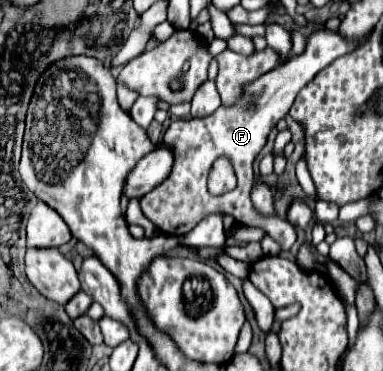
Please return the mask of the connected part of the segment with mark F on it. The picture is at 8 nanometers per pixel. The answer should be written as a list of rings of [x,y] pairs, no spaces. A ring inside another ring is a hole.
[[[318,29],[308,37],[308,47],[304,55],[292,57],[286,63],[278,65],[276,69],[264,73],[254,83],[246,85],[244,97],[234,107],[220,107],[216,113],[202,117],[202,119],[178,119],[170,124],[163,136],[163,142],[172,150],[174,165],[170,177],[160,183],[154,191],[140,199],[142,213],[166,235],[184,237],[192,231],[206,215],[224,213],[232,215],[238,225],[258,227],[264,229],[274,241],[282,245],[282,251],[288,251],[296,243],[296,229],[276,215],[258,215],[250,201],[250,189],[254,183],[254,169],[252,163],[266,145],[268,133],[276,125],[278,119],[286,117],[292,101],[296,99],[298,91],[314,79],[318,71],[330,65],[334,59],[354,51],[362,41],[344,41],[340,33]],[[228,155],[234,157],[234,169],[238,175],[238,187],[224,193],[222,197],[214,197],[208,193],[206,177],[212,163],[220,157]]]

